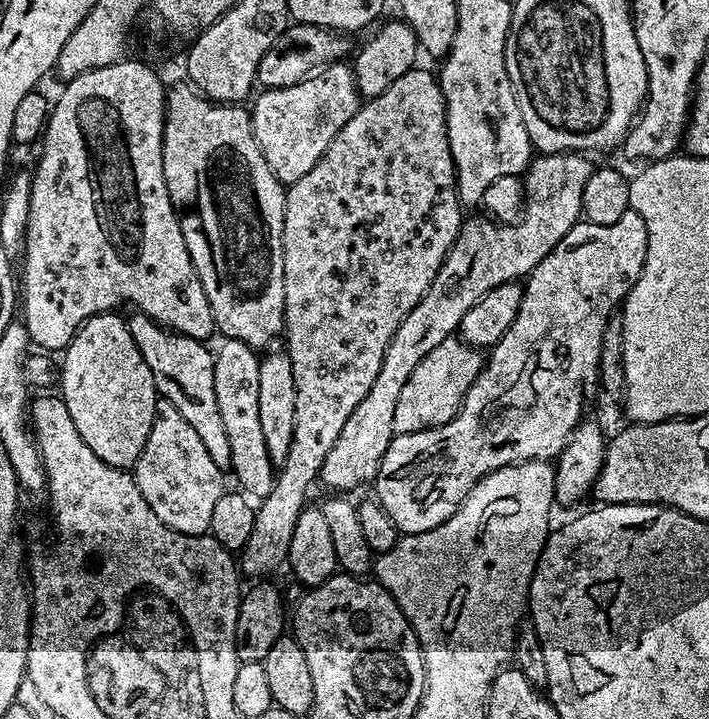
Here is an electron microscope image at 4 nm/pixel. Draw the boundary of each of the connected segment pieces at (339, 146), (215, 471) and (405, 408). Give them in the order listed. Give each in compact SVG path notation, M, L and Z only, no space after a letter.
M423 66L411 68L398 82L393 82L382 94L365 99L360 109L338 130L338 134L326 146L322 158L310 170L310 174L298 178L298 182L287 185L284 193L284 221L282 222L282 282L284 283L284 330L283 339L288 339L286 351L290 358L290 366L294 366L294 386L296 387L296 409L294 410L294 438L290 442L290 450L284 463L279 465L274 476L274 483L270 494L259 501L254 518L254 530L250 530L250 538L246 546L238 556L238 568L245 577L264 578L267 572L275 570L279 564L283 565L288 559L290 550L290 538L294 534L294 526L298 522L301 512L309 503L308 491L320 478L322 462L326 462L326 454L330 454L334 447L338 433L342 431L342 425L350 413L366 398L370 386L374 386L374 378L378 378L378 370L382 370L382 358L386 354L386 346L394 338L394 330L402 326L402 318L410 314L426 294L430 282L438 274L450 246L456 241L460 233L462 223L462 205L460 197L456 194L456 167L454 158L450 154L450 142L448 141L448 123L446 122L446 106L442 98L439 79L432 76Z
M157 399L154 422L146 446L142 446L142 454L134 465L134 475L142 498L150 502L150 510L154 510L166 526L191 536L202 536L209 531L214 505L226 491L225 473L214 466L206 446L202 446L202 438L198 438L190 422L178 414L174 402Z
M449 338L434 346L434 350L414 366L414 374L410 374L406 386L402 386L398 407L394 410L394 433L436 428L438 424L453 420L481 367L481 353L460 338Z

